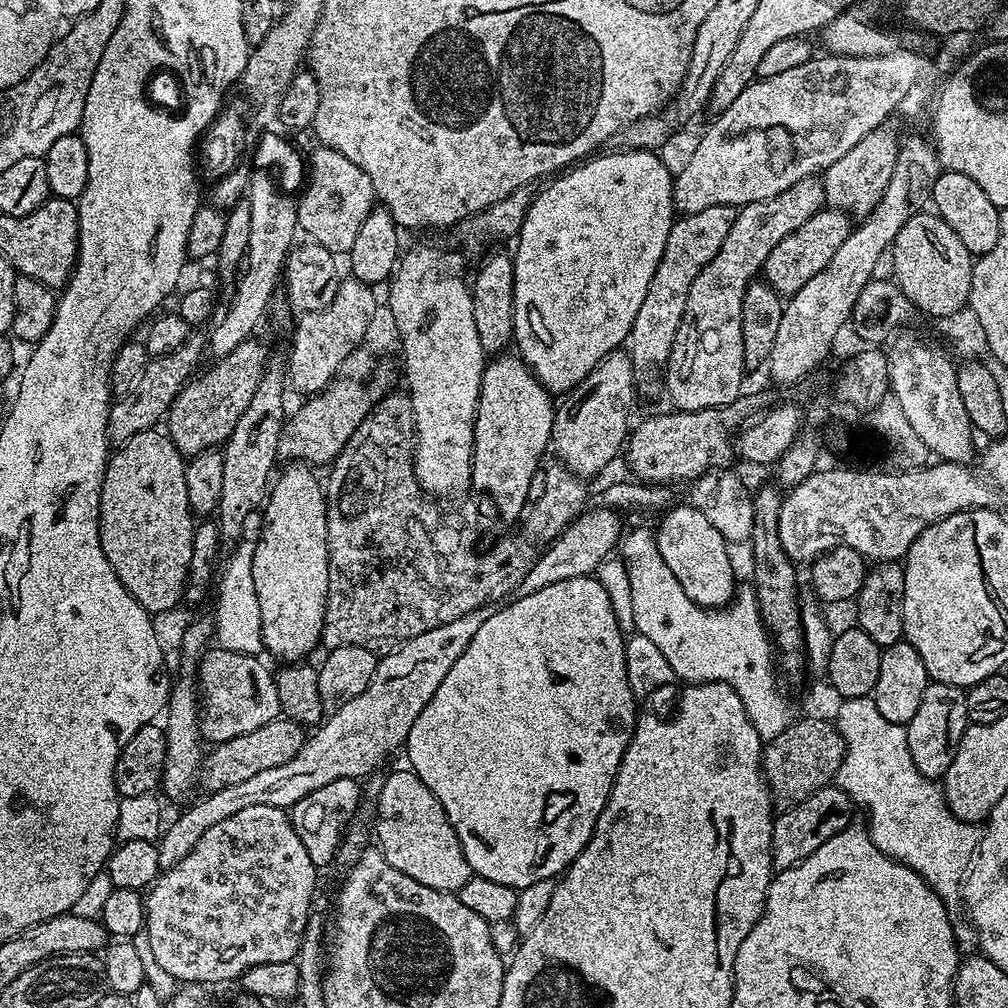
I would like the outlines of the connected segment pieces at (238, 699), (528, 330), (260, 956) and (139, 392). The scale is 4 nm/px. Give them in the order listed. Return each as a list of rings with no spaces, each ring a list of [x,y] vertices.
[[[219,646],[209,647],[200,659],[198,669],[198,704],[200,710],[200,731],[205,741],[213,745],[226,742],[230,738],[238,738],[242,734],[250,734],[266,722],[277,719],[281,715],[280,699],[276,689],[276,678],[273,669],[263,664],[260,656],[234,654]]]
[[[629,149],[608,150],[605,156],[593,155],[567,170],[561,171],[555,178],[549,179],[541,192],[532,197],[532,204],[526,210],[526,218],[520,227],[520,235],[515,237],[516,252],[512,256],[514,266],[514,348],[528,369],[538,378],[543,388],[553,394],[567,394],[591,374],[596,366],[617,351],[632,333],[634,318],[638,318],[638,310],[642,307],[642,298],[646,298],[646,290],[650,290],[650,278],[654,278],[654,270],[658,270],[658,262],[662,258],[662,250],[666,250],[666,238],[672,229],[674,205],[672,203],[673,173],[659,160],[652,150]]]
[[[246,806],[246,810],[230,814],[230,818],[218,822],[218,826],[210,826],[210,830],[206,830],[202,838],[198,838],[198,846],[194,846],[194,850],[190,850],[190,854],[186,854],[186,858],[182,858],[182,862],[178,862],[173,868],[163,869],[156,877],[156,881],[147,889],[144,902],[144,928],[149,931],[151,949],[156,961],[178,982],[203,986],[220,984],[223,980],[239,981],[240,975],[254,966],[270,962],[295,961],[308,916],[314,911],[312,895],[316,892],[316,876],[318,869],[314,866],[314,862],[310,862],[310,854],[306,854],[306,846],[302,846],[302,838],[298,838],[292,825],[292,817],[285,809],[278,806]]]
[[[200,334],[189,335],[182,346],[178,346],[176,352],[171,352],[165,356],[151,357],[146,366],[143,377],[138,381],[138,386],[130,390],[130,394],[119,397],[113,403],[108,419],[108,438],[113,445],[123,446],[127,440],[134,438],[134,434],[142,434],[146,430],[156,428],[157,425],[167,417],[168,407],[174,402],[174,398],[184,389],[185,384],[193,379],[197,371],[196,363],[200,360],[200,355],[206,352],[206,340]]]

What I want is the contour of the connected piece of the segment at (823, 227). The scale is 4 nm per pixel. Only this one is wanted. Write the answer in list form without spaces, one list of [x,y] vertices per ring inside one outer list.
[[[825,207],[815,212],[809,220],[802,222],[802,226],[798,226],[798,230],[794,230],[794,234],[786,234],[786,238],[782,238],[782,242],[778,242],[774,250],[770,250],[770,258],[766,258],[762,269],[763,279],[781,297],[795,295],[810,278],[825,270],[830,258],[837,253],[842,242],[846,241],[853,227],[853,221],[836,208]]]

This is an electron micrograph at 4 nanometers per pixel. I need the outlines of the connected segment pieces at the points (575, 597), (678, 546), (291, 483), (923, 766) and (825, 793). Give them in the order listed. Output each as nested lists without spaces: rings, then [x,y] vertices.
[[[591,575],[566,578],[566,582],[542,586],[542,590],[534,590],[534,594],[517,595],[515,599],[509,599],[500,606],[505,608],[497,607],[493,610],[490,618],[482,622],[478,634],[470,638],[470,646],[466,646],[462,658],[450,666],[450,674],[442,678],[442,686],[434,690],[434,698],[426,702],[422,714],[418,714],[414,726],[410,726],[406,749],[411,771],[422,778],[422,782],[430,786],[430,794],[442,802],[442,810],[446,810],[446,818],[450,818],[450,826],[454,826],[454,834],[458,834],[462,854],[466,854],[466,862],[470,862],[473,873],[490,878],[490,882],[502,882],[502,886],[519,890],[567,872],[586,846],[610,798],[624,751],[636,729],[638,700],[630,690],[630,682],[626,682],[625,633],[618,626],[618,618],[614,618],[614,610],[610,610],[610,598],[606,598],[606,590],[602,590],[596,579]]]
[[[680,502],[659,517],[655,525],[654,535],[658,554],[662,554],[662,562],[670,566],[674,578],[686,590],[690,602],[703,608],[722,608],[732,601],[736,595],[738,581],[732,569],[732,556],[728,553],[730,544],[722,534],[714,528],[713,523],[688,502]]]
[[[292,462],[287,467],[280,477],[275,477],[263,505],[264,525],[260,528],[260,537],[254,540],[252,565],[254,594],[258,594],[258,610],[262,610],[264,652],[279,662],[300,662],[308,658],[316,644],[318,648],[324,629],[324,611],[328,601],[328,501],[325,485],[316,481],[316,476],[312,473],[315,471],[309,465]]]
[[[929,683],[914,718],[910,718],[906,726],[910,758],[914,758],[914,766],[918,766],[927,780],[939,781],[946,770],[950,770],[950,762],[954,762],[958,742],[962,742],[962,734],[969,723],[965,689],[956,688],[952,684]]]
[[[835,786],[819,788],[810,798],[798,802],[798,806],[783,809],[772,822],[772,867],[779,870],[789,868],[814,854],[822,842],[830,842],[834,834],[846,830],[853,823],[852,799]]]

